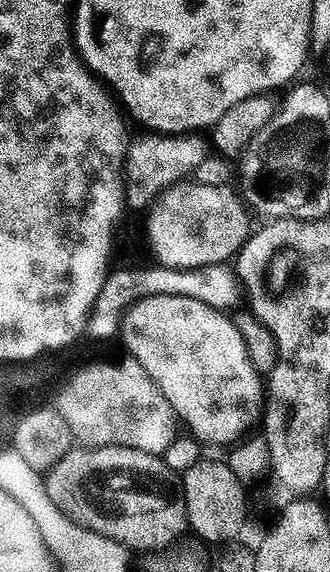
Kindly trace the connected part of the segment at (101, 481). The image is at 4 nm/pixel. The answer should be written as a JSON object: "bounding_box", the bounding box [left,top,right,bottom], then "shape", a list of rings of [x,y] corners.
{"bounding_box":[43,445,188,553],"shape":[[[118,445],[72,448],[58,465],[47,470],[43,482],[47,497],[70,518],[104,537],[115,538],[130,550],[139,550],[139,553],[162,549],[178,540],[188,528],[180,474],[171,471],[164,458],[158,454],[135,448],[119,448]]]}

